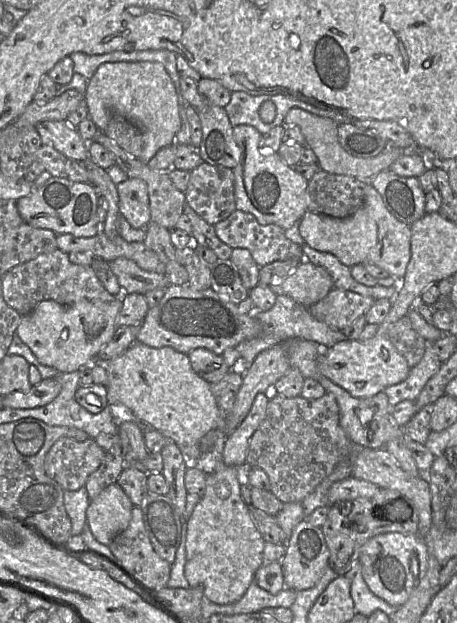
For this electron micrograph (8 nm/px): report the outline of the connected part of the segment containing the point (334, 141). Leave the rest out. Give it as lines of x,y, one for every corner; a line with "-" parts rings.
293,107
285,116
284,124
298,125
306,140
306,147
313,150
317,156
317,164
320,169
339,175
347,175
357,178
361,181
371,181
378,173
390,169
390,166
402,155
417,151
414,149
402,149
397,146
388,146
381,154
371,157
355,157
346,152
338,140
338,125
342,122
336,122
330,118
317,116
303,109

